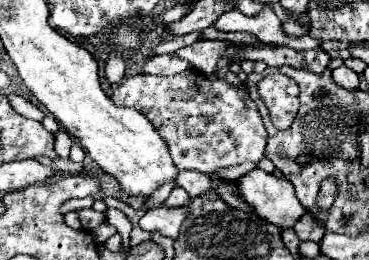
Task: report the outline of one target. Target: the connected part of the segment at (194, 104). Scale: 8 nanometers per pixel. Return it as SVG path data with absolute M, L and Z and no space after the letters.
M197 70L165 78L139 74L113 86L113 102L143 112L165 140L173 164L179 170L213 174L219 168L247 160L259 162L265 154L267 132L255 102L245 88L237 88L227 80L209 80Z

